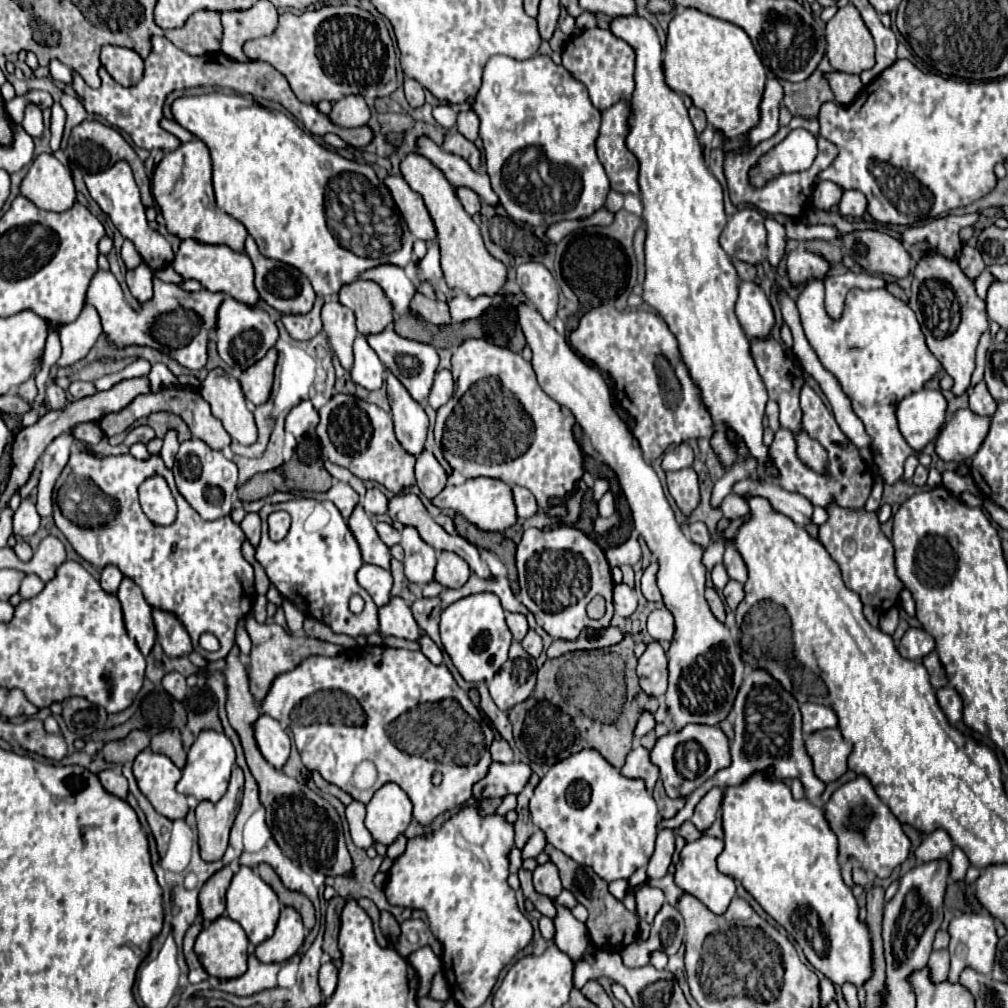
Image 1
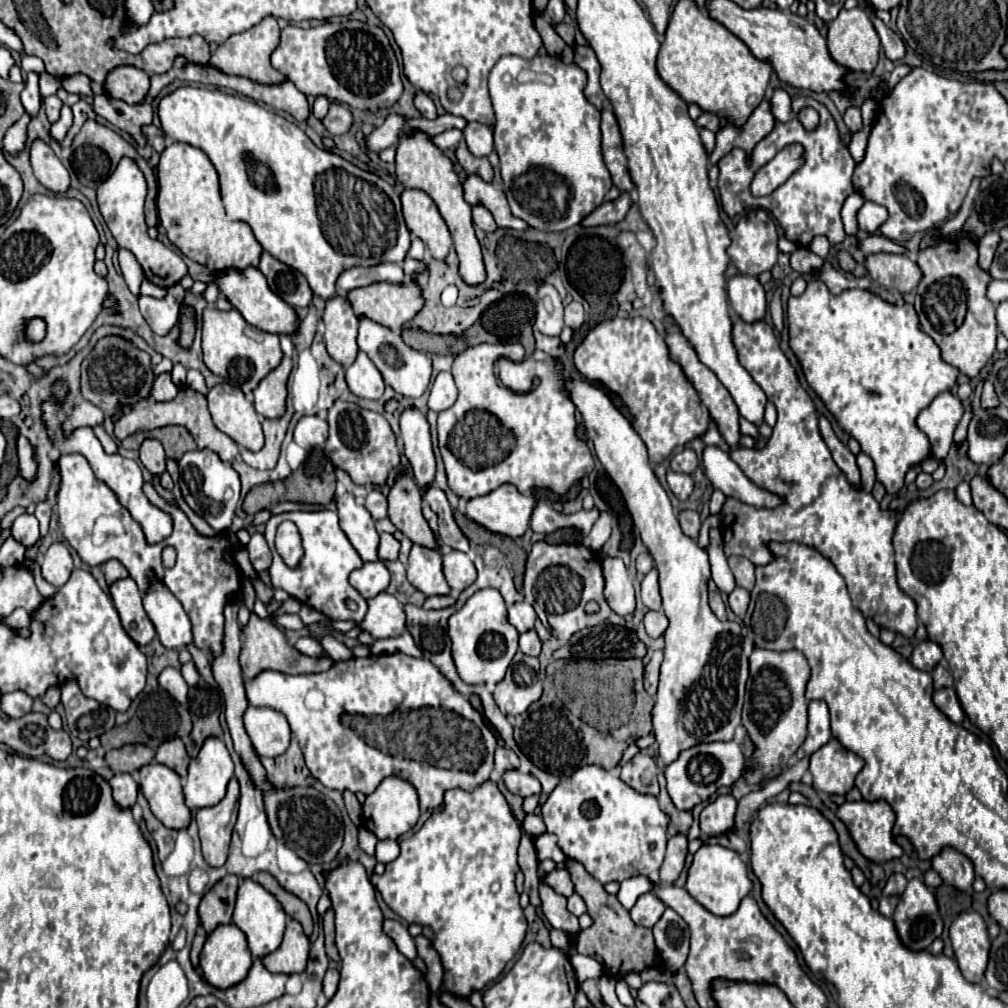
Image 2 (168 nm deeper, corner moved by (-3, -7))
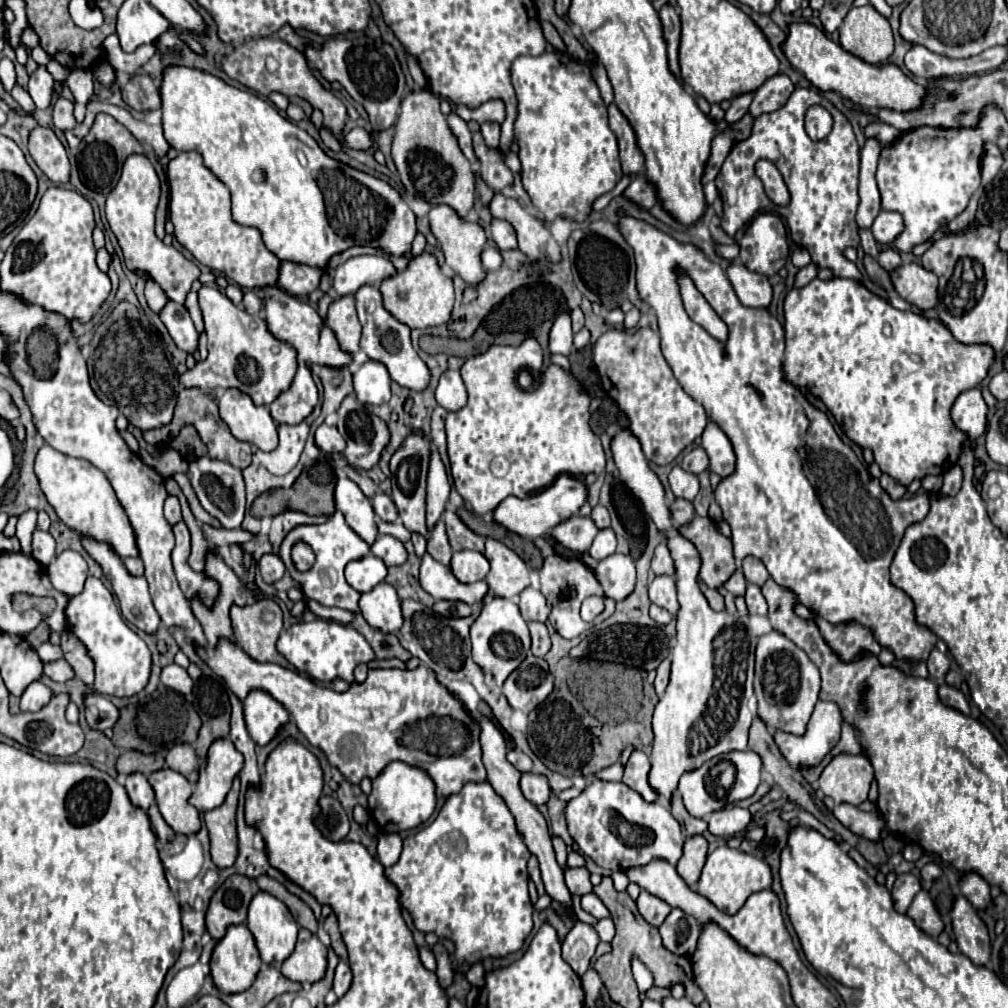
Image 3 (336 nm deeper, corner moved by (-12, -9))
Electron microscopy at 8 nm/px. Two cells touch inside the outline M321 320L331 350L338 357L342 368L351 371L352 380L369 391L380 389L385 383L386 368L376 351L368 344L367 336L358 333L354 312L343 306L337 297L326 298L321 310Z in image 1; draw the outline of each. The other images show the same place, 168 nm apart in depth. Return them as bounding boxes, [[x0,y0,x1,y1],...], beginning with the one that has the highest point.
[[321,297,358,371],[351,334,385,391]]

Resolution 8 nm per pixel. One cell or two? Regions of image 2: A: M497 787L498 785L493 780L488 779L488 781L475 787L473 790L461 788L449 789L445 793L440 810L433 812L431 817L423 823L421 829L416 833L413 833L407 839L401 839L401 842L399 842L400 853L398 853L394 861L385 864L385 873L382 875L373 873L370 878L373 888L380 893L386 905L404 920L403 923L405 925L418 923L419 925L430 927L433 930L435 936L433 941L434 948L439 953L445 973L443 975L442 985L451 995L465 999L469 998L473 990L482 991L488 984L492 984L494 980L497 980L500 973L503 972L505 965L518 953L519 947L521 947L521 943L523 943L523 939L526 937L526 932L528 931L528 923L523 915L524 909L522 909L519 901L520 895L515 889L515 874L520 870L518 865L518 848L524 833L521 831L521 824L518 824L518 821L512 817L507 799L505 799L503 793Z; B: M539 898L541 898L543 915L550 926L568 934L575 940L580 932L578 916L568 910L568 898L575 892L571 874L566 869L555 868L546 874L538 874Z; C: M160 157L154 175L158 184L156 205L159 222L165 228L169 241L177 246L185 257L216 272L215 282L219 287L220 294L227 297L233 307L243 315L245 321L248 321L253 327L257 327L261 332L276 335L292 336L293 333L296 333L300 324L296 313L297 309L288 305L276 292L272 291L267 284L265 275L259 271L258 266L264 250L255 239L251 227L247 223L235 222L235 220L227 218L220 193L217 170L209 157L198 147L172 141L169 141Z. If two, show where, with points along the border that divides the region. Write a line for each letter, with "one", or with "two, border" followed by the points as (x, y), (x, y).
A: one
B: two, border (546, 874), (544, 880), (567, 898)
C: two, border (257, 268), (249, 266), (240, 271), (228, 270), (217, 275)

